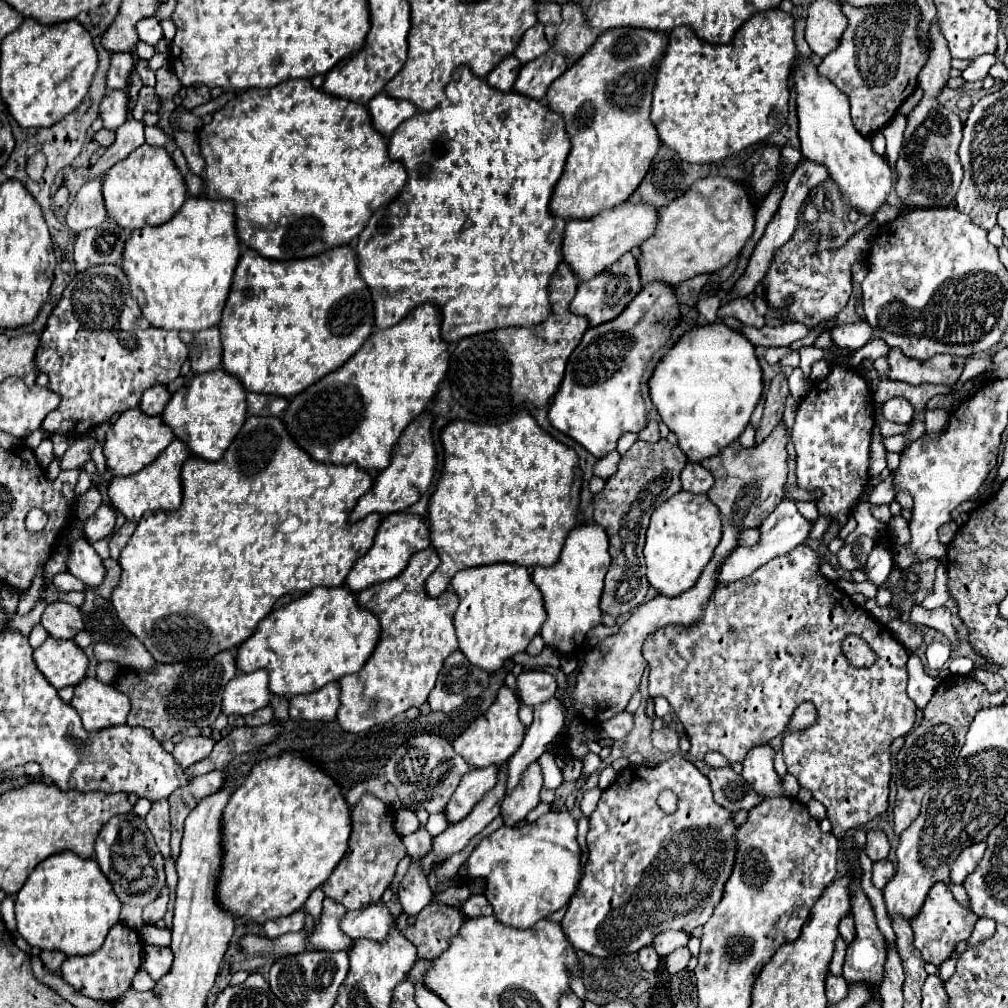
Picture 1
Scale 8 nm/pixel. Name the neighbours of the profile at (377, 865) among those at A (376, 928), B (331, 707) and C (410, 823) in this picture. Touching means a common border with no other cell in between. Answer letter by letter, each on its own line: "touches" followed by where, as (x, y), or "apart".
A: touches (363, 906)
B: apart
C: touches (394, 825)

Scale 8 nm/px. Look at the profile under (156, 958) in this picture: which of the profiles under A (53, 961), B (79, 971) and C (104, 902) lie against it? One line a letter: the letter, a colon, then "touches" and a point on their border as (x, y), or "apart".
A: apart
B: touches (142, 955)
C: apart

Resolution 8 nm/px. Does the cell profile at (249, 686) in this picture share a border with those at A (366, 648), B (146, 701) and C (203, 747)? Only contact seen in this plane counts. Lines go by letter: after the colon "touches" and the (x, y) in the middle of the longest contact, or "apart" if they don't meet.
A: touches (267, 675)
B: touches (223, 690)
C: apart

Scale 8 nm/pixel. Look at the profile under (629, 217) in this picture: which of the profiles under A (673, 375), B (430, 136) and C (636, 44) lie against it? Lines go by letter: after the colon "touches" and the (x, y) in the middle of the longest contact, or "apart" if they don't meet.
A: apart
B: touches (562, 241)
C: touches (598, 212)

